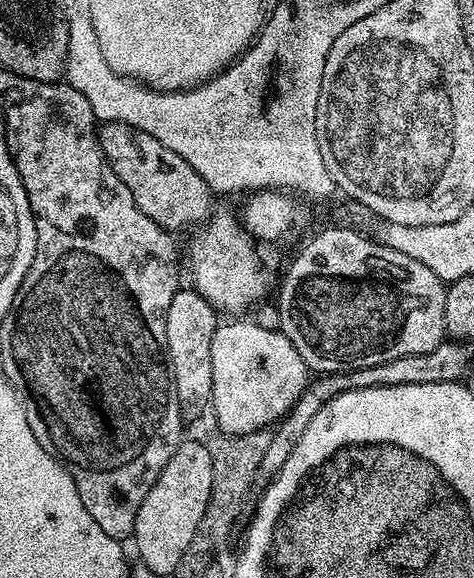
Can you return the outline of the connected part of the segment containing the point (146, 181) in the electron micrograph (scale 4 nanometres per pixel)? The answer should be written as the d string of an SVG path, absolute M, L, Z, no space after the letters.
M111 122L100 125L99 139L109 165L115 174L119 174L119 182L131 190L135 206L139 206L147 218L154 220L166 232L177 234L180 228L193 223L196 225L214 211L215 196L209 191L207 182L199 178L199 174L195 174L195 170L191 170L175 150L167 150L167 146L151 138L151 134L143 134L143 130L135 130L135 126L127 126L123 122Z

